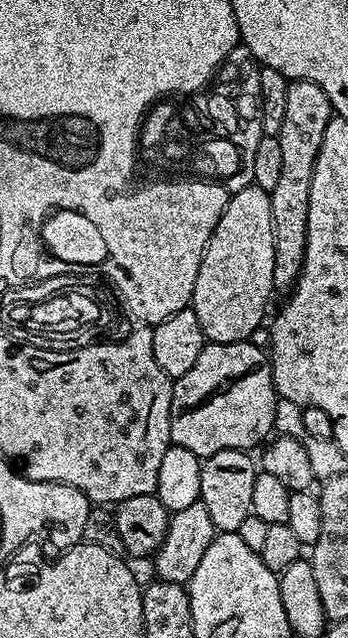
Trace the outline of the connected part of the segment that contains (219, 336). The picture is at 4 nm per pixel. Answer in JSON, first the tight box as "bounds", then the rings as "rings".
{"bounds":[190,184,274,344],"rings":[[[253,184],[231,193],[228,205],[210,234],[210,242],[198,266],[190,307],[202,326],[205,341],[229,344],[248,340],[264,320],[268,299],[274,296],[274,226],[270,193]]]}

